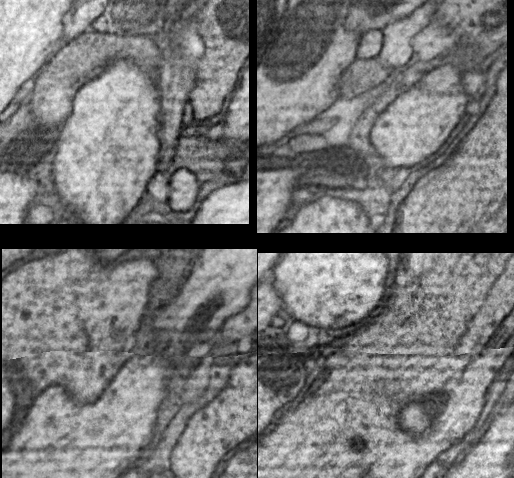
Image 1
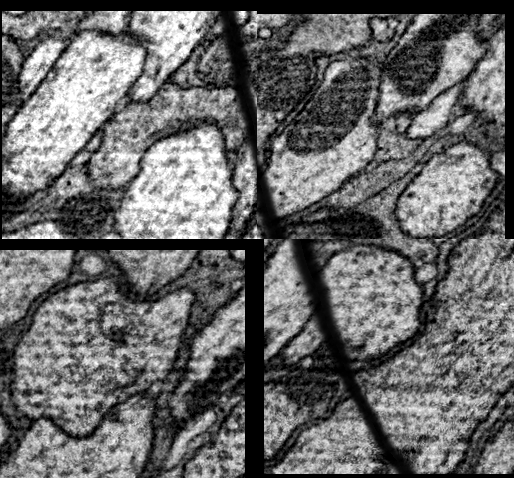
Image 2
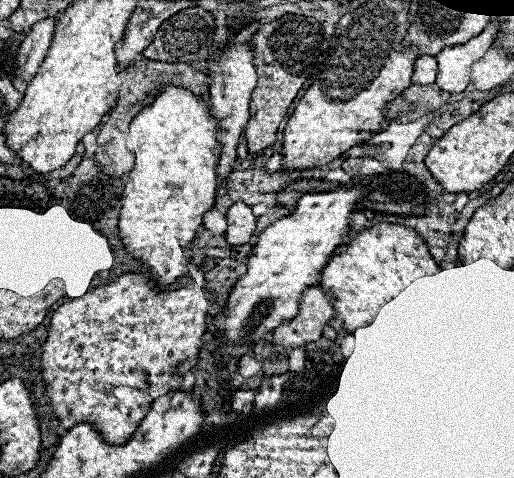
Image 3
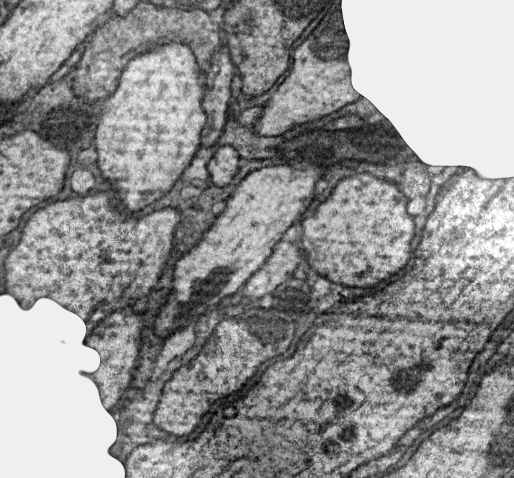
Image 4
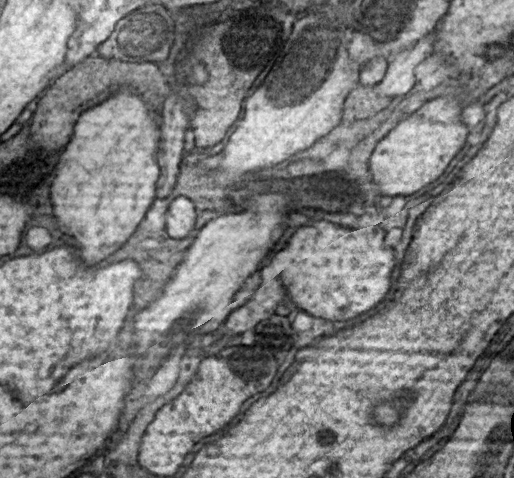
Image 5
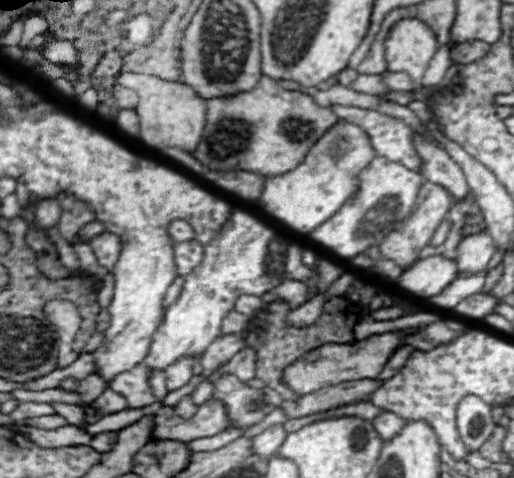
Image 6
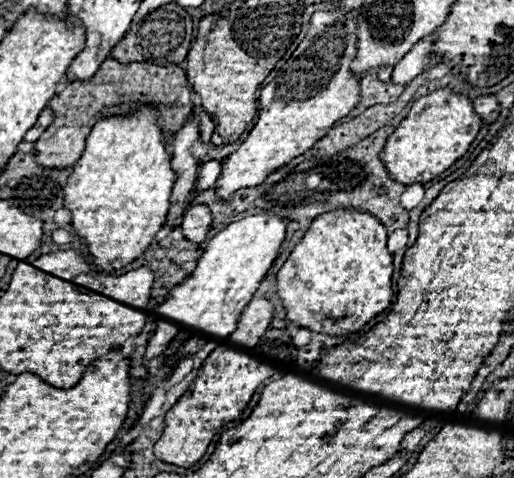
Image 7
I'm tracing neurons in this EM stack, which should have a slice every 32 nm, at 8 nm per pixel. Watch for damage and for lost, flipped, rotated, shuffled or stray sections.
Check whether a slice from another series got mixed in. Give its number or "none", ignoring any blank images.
6

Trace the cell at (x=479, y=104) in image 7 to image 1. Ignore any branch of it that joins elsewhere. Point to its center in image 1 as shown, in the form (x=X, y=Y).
(x=475, y=80)

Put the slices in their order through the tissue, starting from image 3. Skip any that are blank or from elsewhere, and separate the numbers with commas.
3, 1, 5, 4, 2, 7

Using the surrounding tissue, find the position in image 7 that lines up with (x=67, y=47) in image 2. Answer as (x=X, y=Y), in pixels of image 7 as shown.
(x=12, y=23)

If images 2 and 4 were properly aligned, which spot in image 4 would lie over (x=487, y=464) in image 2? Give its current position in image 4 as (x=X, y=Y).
(x=484, y=395)

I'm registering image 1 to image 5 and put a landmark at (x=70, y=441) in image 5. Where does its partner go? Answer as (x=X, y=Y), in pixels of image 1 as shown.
(x=103, y=453)

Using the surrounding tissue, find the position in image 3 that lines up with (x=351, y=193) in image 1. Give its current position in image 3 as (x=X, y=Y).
(x=408, y=221)

